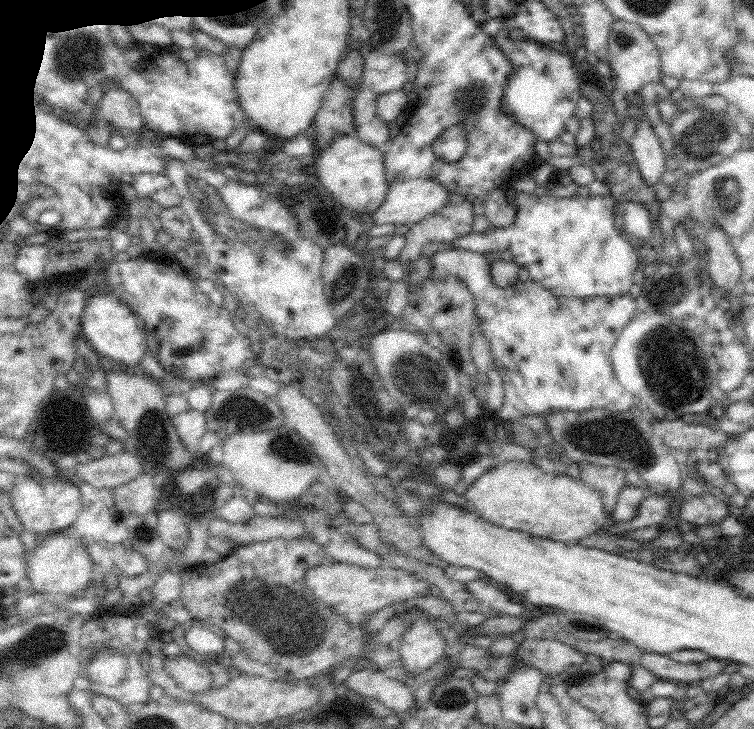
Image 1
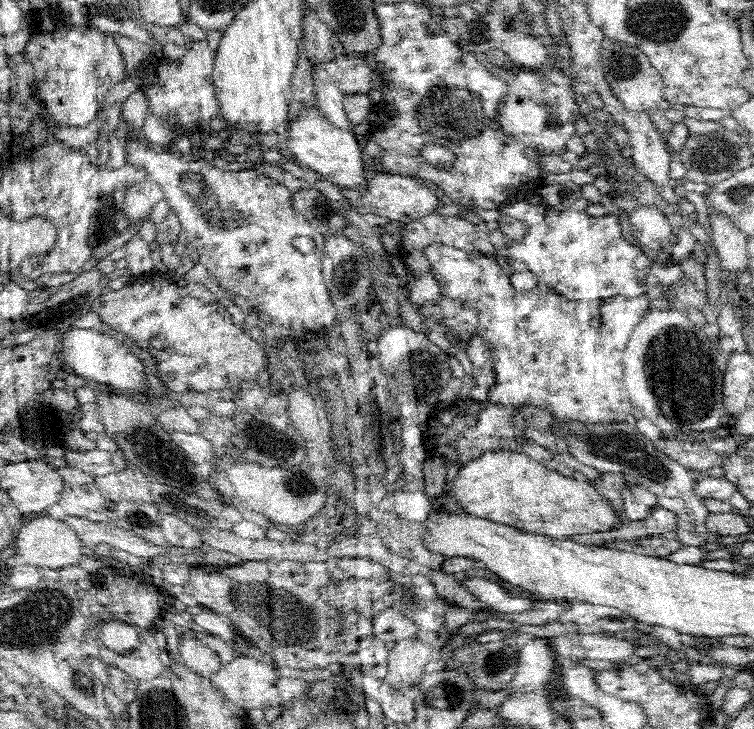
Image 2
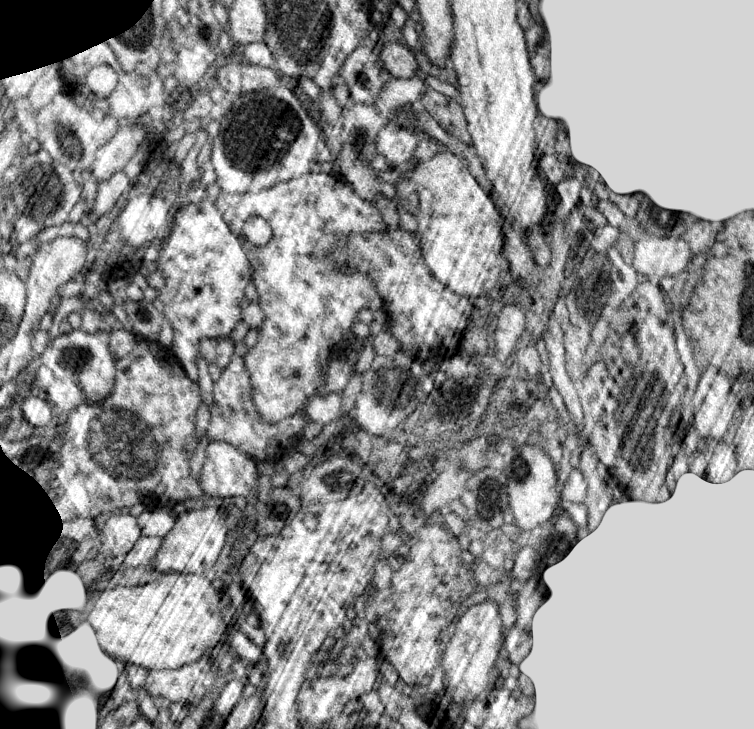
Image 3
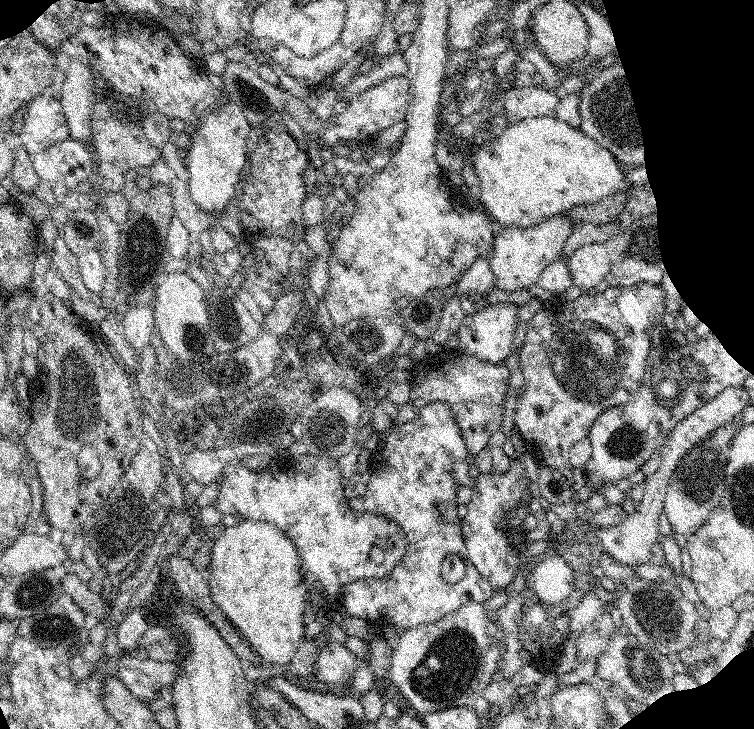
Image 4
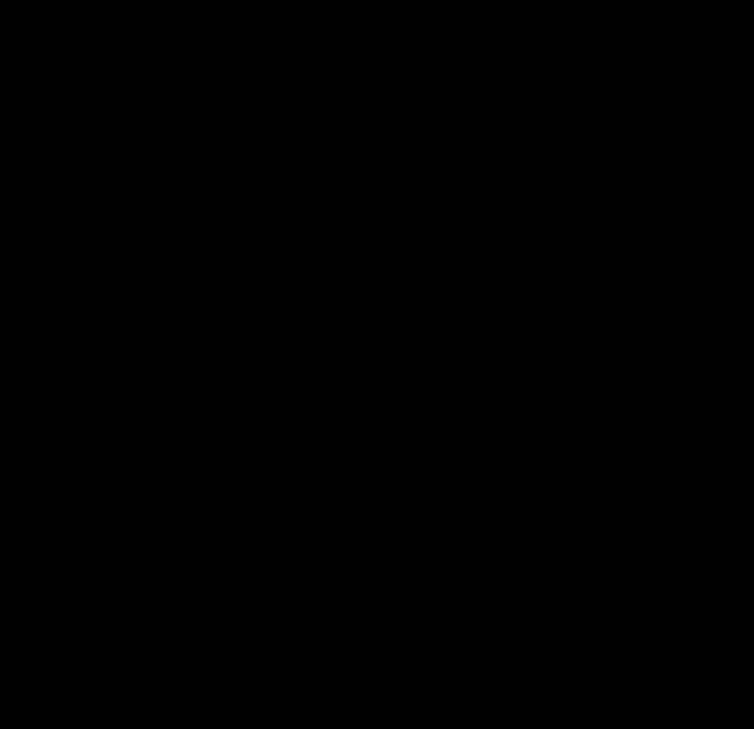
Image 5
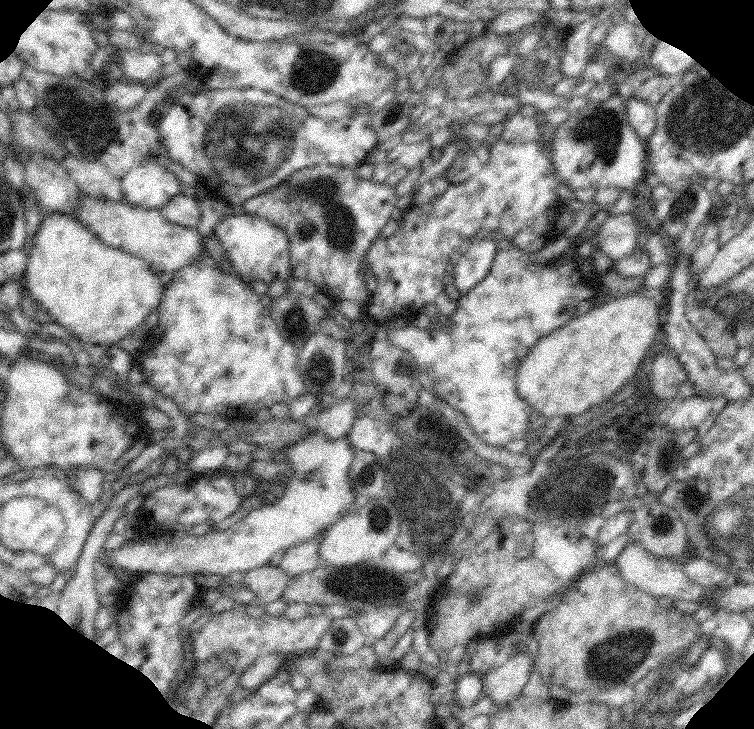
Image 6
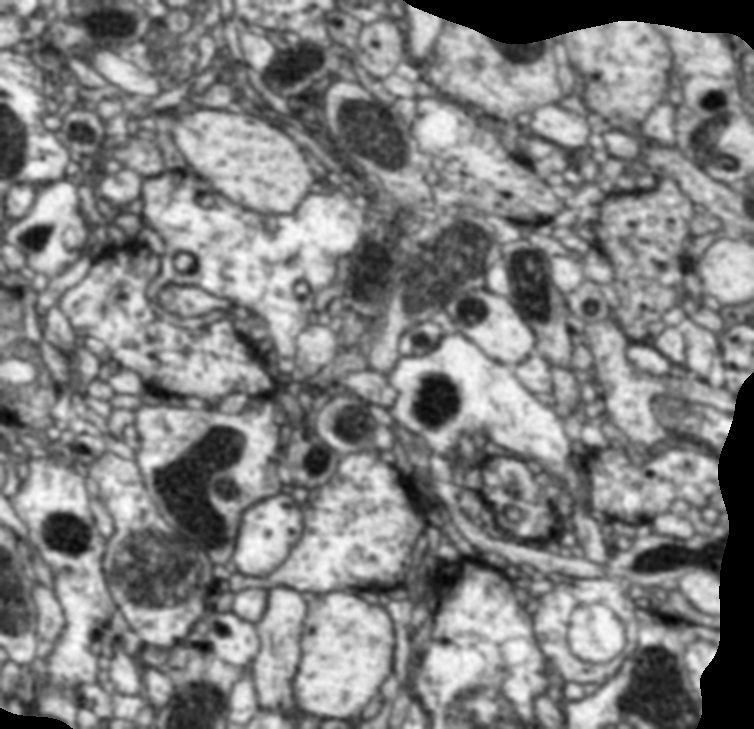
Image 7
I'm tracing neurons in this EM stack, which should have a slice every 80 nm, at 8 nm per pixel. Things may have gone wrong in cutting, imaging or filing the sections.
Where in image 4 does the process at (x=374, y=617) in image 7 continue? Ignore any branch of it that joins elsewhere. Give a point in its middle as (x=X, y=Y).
(x=546, y=166)

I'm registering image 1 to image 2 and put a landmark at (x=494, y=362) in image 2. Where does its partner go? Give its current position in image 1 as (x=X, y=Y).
(x=494, y=369)

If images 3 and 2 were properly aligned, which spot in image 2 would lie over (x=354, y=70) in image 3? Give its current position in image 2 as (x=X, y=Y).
(x=720, y=492)

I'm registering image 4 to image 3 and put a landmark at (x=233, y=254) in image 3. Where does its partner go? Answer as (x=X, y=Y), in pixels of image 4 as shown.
(x=474, y=544)

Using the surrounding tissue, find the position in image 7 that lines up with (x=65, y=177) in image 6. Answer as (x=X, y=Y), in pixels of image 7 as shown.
(x=250, y=715)

